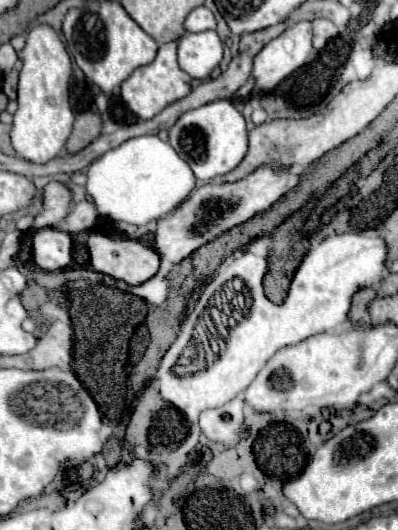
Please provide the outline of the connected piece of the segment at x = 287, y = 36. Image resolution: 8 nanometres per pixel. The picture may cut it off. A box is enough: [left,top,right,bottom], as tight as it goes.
[253,20,313,92]

